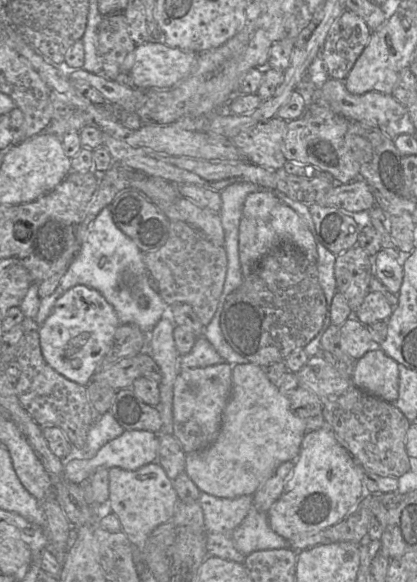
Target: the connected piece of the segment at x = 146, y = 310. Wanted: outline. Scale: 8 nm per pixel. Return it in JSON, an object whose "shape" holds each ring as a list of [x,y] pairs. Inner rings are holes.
{"shape":[[[110,206],[104,207],[90,223],[78,252],[56,290],[41,299],[35,318],[38,327],[46,321],[56,300],[76,285],[85,285],[100,292],[114,307],[121,324],[134,324],[144,333],[150,332],[163,316],[168,316],[169,306],[150,285],[144,253],[116,226]]]}

